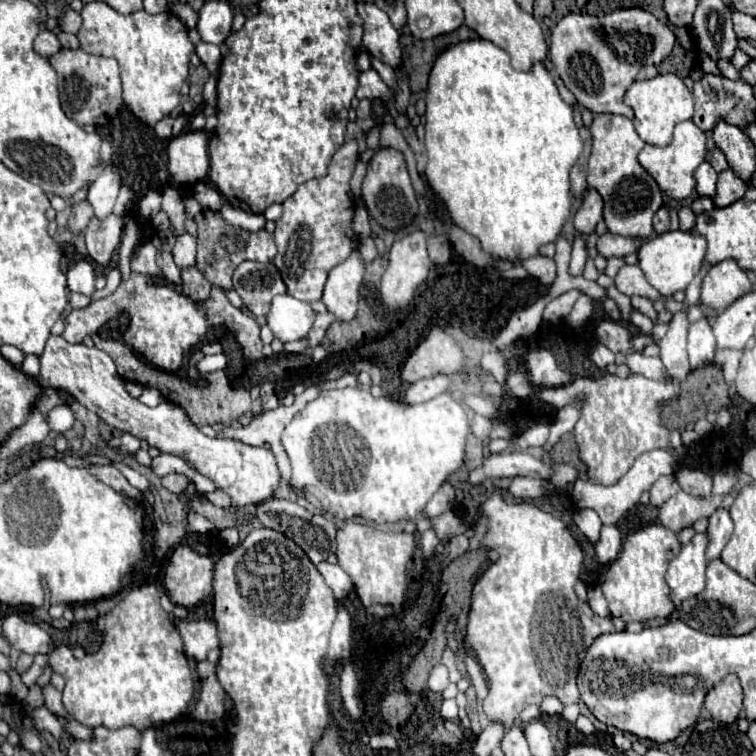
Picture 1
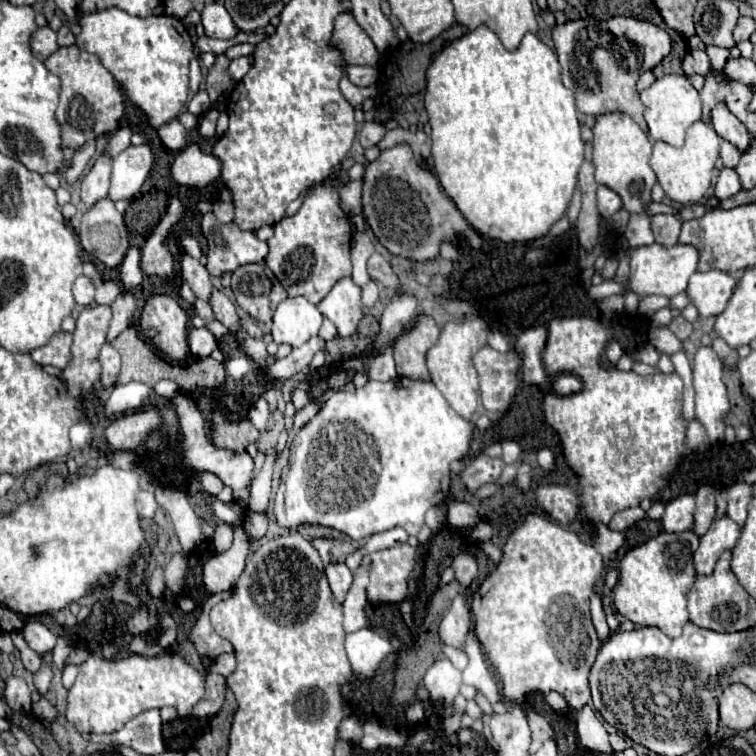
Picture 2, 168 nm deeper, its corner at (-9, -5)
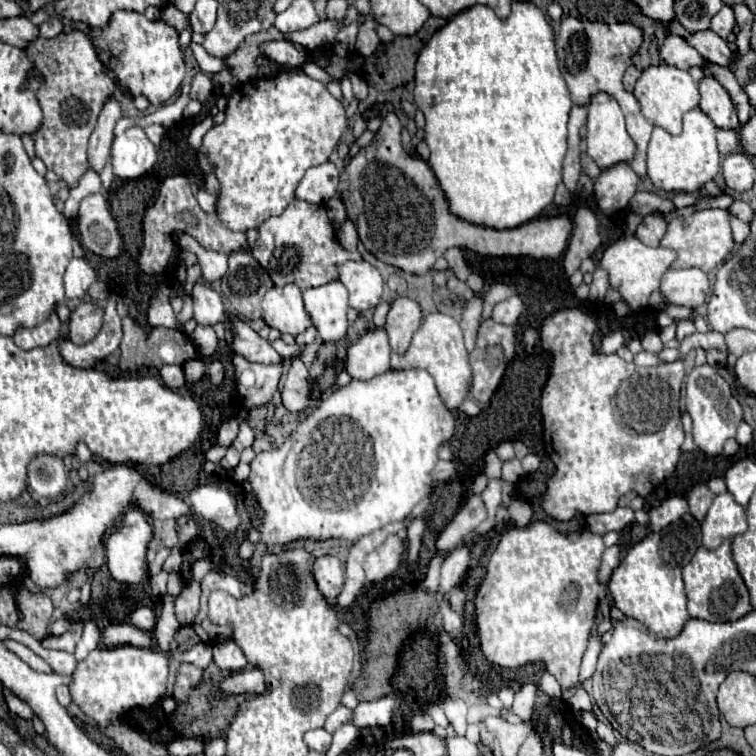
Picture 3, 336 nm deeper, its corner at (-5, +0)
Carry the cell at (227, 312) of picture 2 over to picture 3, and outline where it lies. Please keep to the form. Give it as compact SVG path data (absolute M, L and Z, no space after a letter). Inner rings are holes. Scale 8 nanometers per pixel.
M230 315L232 319L232 349L238 355L244 355L252 363L278 363L282 357L270 347L266 339L262 339L246 321L238 315Z

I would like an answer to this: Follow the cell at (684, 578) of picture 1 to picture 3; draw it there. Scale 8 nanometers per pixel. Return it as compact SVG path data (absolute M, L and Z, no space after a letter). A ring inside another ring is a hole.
M730 493L716 495L702 521L702 545L716 549L724 539L734 539L746 529L744 507L740 507Z

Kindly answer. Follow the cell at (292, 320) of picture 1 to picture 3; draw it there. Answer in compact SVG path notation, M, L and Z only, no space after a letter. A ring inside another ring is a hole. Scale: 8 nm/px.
M294 283L272 287L262 299L262 311L264 321L280 333L300 335L312 325L312 319L304 309L302 291Z

